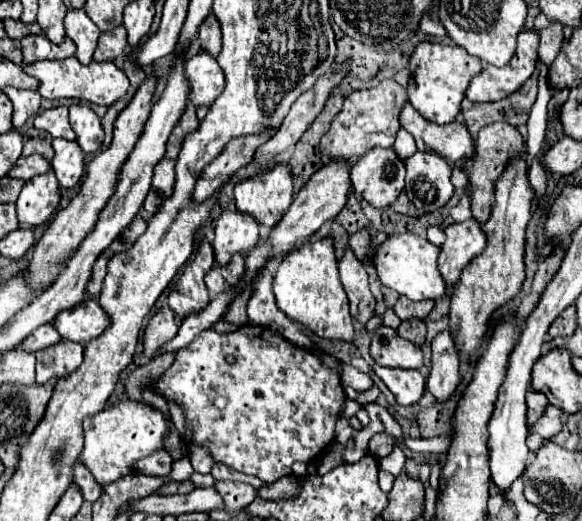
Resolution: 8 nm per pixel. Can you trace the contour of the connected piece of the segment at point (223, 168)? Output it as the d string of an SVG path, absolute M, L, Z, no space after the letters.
M263 133L263 135L249 135L249 137L241 137L241 139L233 139L225 151L203 169L195 189L193 189L193 199L197 203L213 197L217 193L217 189L241 167L245 167L247 163L251 163L253 153L259 145L263 145L273 133Z

